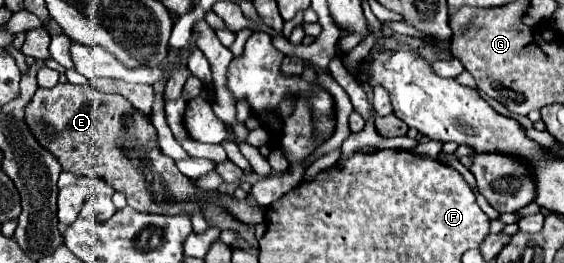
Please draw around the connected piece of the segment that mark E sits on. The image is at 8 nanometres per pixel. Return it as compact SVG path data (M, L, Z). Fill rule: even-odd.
M66 83L66 85L56 85L56 87L52 87L52 89L38 89L36 93L34 93L34 97L32 97L32 101L30 101L30 105L26 107L26 123L30 125L30 131L34 133L34 137L38 139L38 143L44 147L44 149L48 149L58 161L60 161L60 165L64 167L64 171L70 171L70 173L76 173L76 175L92 175L92 177L98 177L98 179L104 179L106 183L110 183L116 191L124 191L126 193L126 197L128 197L128 205L132 207L132 209L136 209L136 211L140 211L140 213L158 213L158 215L180 215L180 213L186 213L188 217L192 217L194 215L194 211L196 209L202 209L202 213L204 213L204 207L206 205L220 205L220 207L224 207L234 219L238 219L238 221L242 221L242 223L248 223L248 225L258 225L258 223L262 223L264 221L264 211L262 211L262 207L258 207L258 205L252 205L252 203L248 203L246 199L236 199L236 197L232 197L232 195L224 195L224 193L200 193L200 191L196 191L194 187L192 187L192 183L190 183L190 179L188 177L184 177L178 169L176 169L176 165L174 165L174 161L170 159L170 157L166 157L166 155L162 155L160 153L160 149L158 149L158 145L156 145L156 129L154 129L154 125L150 123L150 121L146 121L140 113L134 113L134 109L130 109L130 103L122 97L122 95L104 95L104 93L96 93L94 89L90 89L90 83L84 83L84 85L70 85L70 83Z

